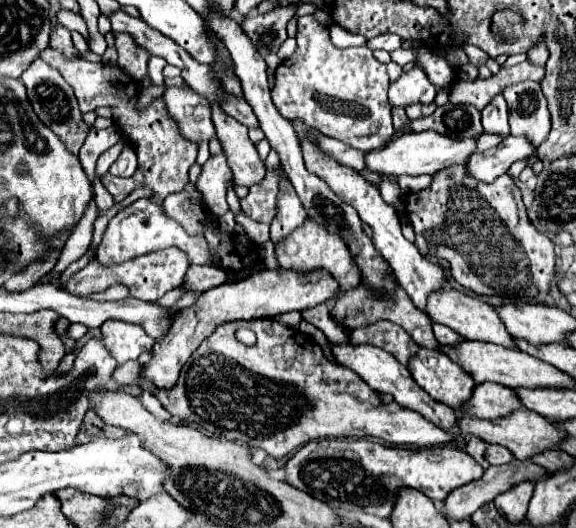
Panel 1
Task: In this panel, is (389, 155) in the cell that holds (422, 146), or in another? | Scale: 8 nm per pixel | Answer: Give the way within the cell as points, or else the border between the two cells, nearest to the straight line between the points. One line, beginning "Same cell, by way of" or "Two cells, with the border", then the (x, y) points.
Same cell, by way of (409, 157)

